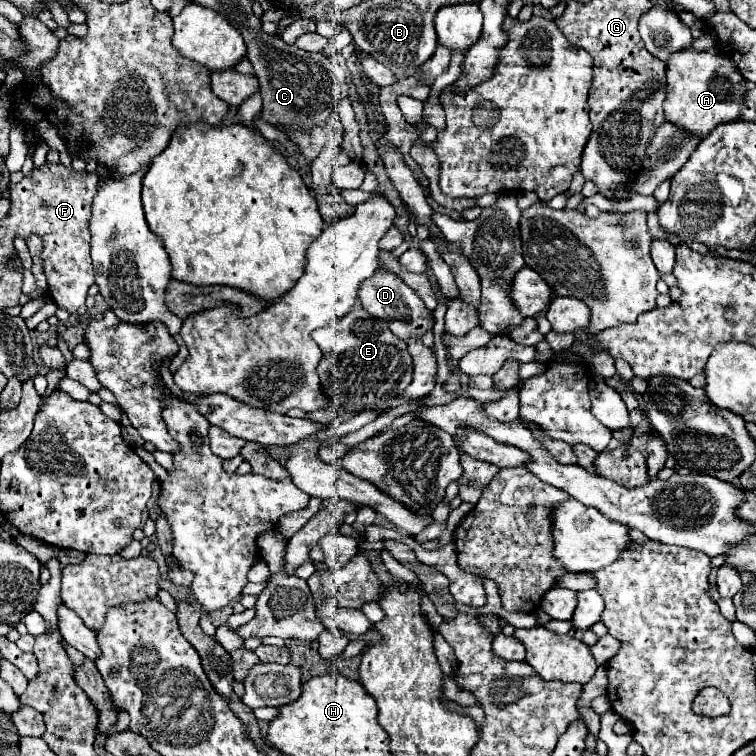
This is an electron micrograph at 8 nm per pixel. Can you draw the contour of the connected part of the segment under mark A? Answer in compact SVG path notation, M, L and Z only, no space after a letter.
M694 48L680 50L672 54L668 60L668 90L666 90L666 102L664 102L664 114L666 122L676 124L678 128L684 128L684 132L706 138L712 128L718 124L726 124L732 120L742 118L742 108L746 102L746 80L740 76L740 70L720 48L710 48L704 52L698 52Z

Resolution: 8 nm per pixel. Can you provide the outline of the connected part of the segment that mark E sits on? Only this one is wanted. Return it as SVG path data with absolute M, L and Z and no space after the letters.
M356 308L332 322L326 328L312 332L312 340L322 350L322 360L316 368L320 376L322 394L346 412L382 410L402 398L404 390L412 382L412 358L408 344L396 338L384 320L374 318L362 308Z

